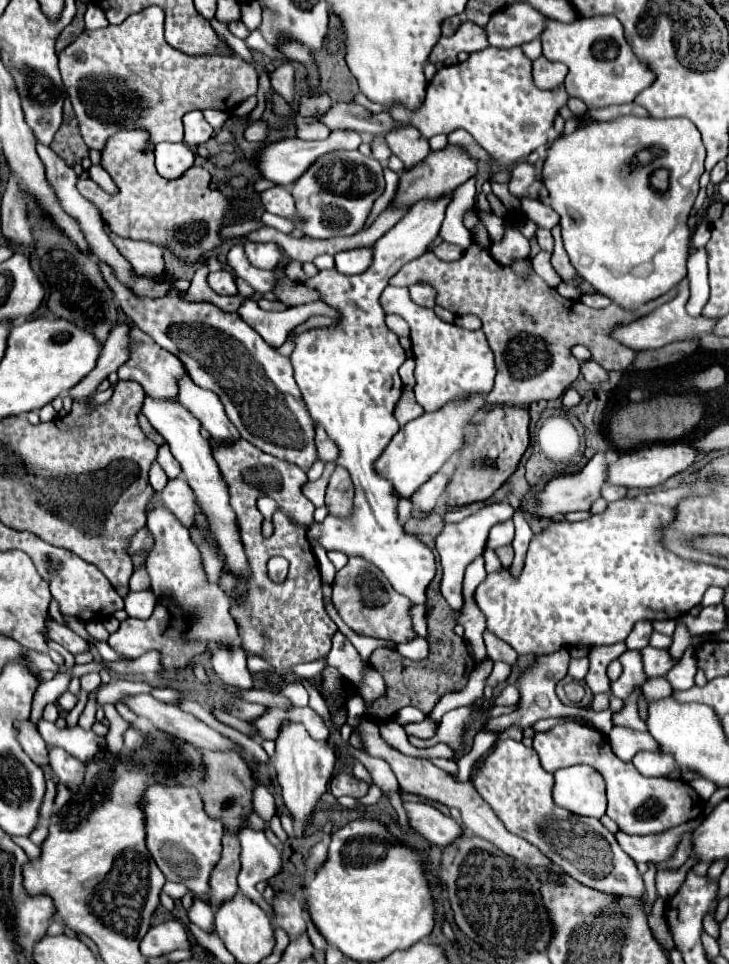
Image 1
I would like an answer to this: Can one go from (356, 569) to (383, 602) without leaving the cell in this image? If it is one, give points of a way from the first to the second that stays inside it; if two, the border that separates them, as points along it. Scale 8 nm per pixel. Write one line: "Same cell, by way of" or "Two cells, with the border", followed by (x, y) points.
Same cell, by way of (365, 589)

